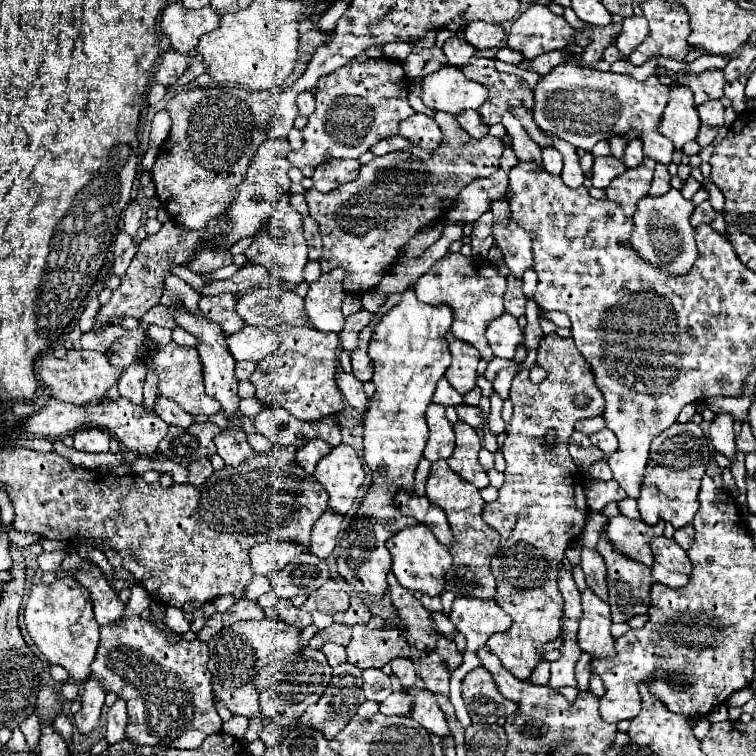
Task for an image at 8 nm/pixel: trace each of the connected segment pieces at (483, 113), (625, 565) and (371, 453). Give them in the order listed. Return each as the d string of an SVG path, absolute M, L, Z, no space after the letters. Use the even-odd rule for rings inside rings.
M478 58L478 60L474 60L472 64L464 66L462 72L464 72L470 80L476 80L476 82L480 82L482 86L488 88L488 98L486 98L486 102L478 108L480 118L482 118L488 126L498 124L500 118L502 118L502 114L504 114L506 110L512 110L512 114L514 114L514 116L522 122L522 126L526 128L528 136L530 136L540 148L552 146L550 138L544 136L544 132L534 124L534 120L532 120L532 116L530 116L530 110L532 110L532 106L534 106L534 102L532 102L532 90L530 90L530 86L528 86L520 76L516 76L516 74L506 74L506 72L498 72L498 70L494 68L494 60L490 60L490 58Z
M606 532L600 536L596 550L602 554L608 568L608 588L610 588L610 608L612 622L626 622L636 614L646 614L650 608L650 588L654 584L652 572L644 564L634 564L634 560L626 560L626 556L618 556L614 548L610 548L610 540L606 540Z
M406 290L402 294L402 300L398 306L394 306L380 324L376 324L376 332L370 340L368 356L374 364L374 378L372 382L376 384L376 392L370 400L368 410L364 412L364 460L368 468L372 470L372 484L370 490L366 492L360 508L356 510L356 516L344 530L344 536L340 540L340 552L336 558L338 564L338 574L340 578L348 582L360 582L362 584L362 594L366 592L374 600L382 600L384 594L388 592L388 570L390 570L390 552L386 548L386 540L392 538L396 532L408 526L416 526L416 520L410 520L408 516L402 516L394 504L394 496L400 490L412 492L414 488L414 470L422 458L424 444L428 440L428 428L426 428L426 408L432 402L436 382L444 376L446 368L450 366L450 350L446 342L446 332L450 330L452 324L452 312L446 306L430 306L418 302L414 296L414 290Z

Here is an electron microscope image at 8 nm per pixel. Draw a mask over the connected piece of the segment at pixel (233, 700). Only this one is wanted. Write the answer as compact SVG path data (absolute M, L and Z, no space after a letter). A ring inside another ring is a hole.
M244 620L238 624L232 624L230 628L224 628L218 632L218 636L212 636L208 642L210 648L210 662L208 670L212 674L212 690L214 696L220 698L230 712L240 716L258 716L263 722L263 730L260 739L267 747L273 747L278 742L278 732L271 719L263 718L258 706L258 690L254 684L254 678L260 668L264 668L268 662L274 660L286 660L300 652L300 630L294 626L280 622L280 620Z

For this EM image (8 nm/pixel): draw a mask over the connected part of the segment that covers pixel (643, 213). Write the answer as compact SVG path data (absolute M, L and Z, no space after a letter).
M670 190L664 196L644 196L638 200L634 212L634 230L630 234L630 248L652 266L662 268L672 276L682 276L690 272L698 258L698 248L694 240L694 228L690 216L694 212L694 202L686 200L680 190Z

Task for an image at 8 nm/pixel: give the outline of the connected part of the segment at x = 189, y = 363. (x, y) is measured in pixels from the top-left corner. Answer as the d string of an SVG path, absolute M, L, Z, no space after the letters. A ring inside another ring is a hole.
M170 342L170 344L158 348L158 354L154 358L154 364L156 364L156 372L160 376L158 390L160 390L162 396L176 400L192 416L198 416L198 414L212 416L212 414L216 414L220 410L218 400L210 398L204 392L202 362L200 362L200 356L198 356L196 348L186 348L186 346L178 346L176 342Z

